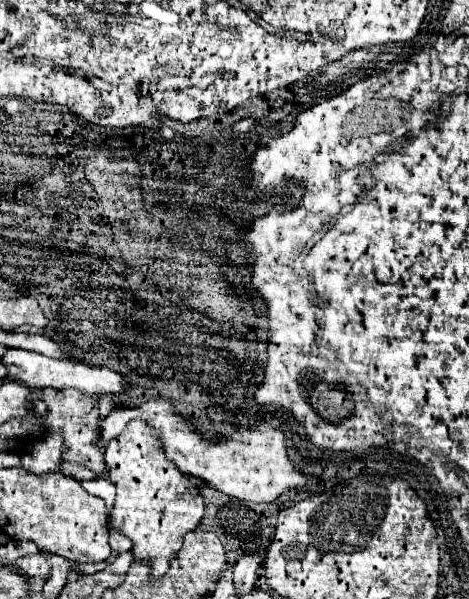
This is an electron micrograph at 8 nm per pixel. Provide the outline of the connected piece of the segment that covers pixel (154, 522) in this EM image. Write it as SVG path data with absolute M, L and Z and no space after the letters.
M131 420L107 448L107 476L117 486L117 500L111 524L135 542L135 562L149 562L153 576L165 574L169 558L181 550L187 532L193 532L203 518L205 504L199 488L165 456L163 444L145 420Z

